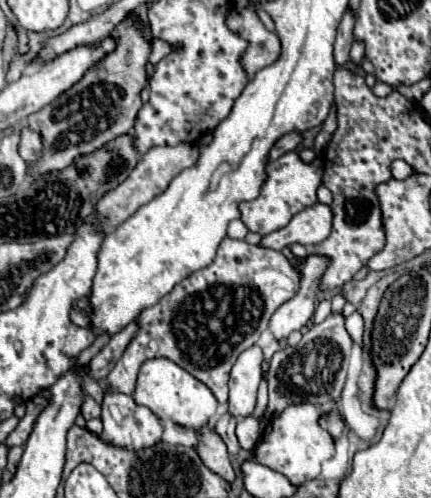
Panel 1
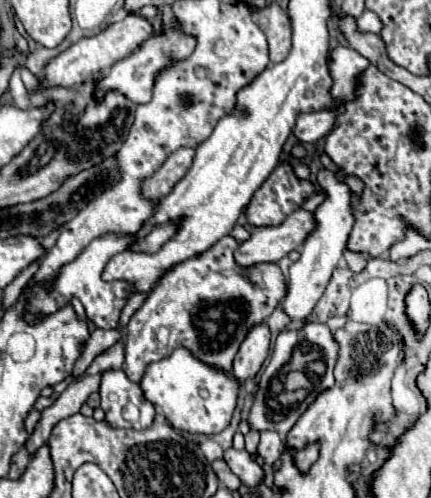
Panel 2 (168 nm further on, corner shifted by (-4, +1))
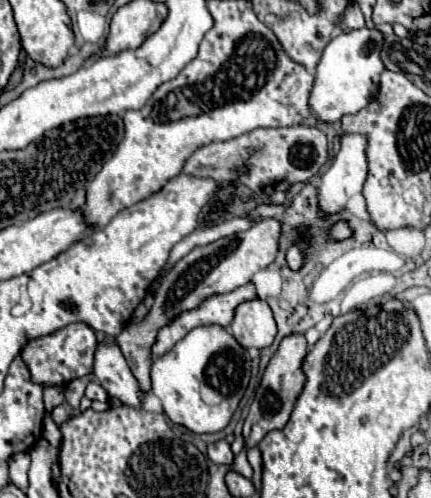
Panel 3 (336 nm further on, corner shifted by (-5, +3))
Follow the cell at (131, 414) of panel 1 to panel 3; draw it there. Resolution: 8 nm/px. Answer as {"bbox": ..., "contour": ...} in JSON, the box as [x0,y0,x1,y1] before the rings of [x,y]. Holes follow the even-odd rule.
{"bbox":[94,337,144,407],"contour":[[[104,337],[94,353],[94,377],[110,397],[118,397],[128,407],[140,407],[144,395],[138,389],[122,351],[114,337]]]}

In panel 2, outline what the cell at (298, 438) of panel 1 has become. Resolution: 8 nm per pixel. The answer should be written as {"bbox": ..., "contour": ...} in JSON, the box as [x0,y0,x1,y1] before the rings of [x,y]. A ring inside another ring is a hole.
{"bbox":[285,443,319,475],"contour":[[[309,443],[309,447],[303,447],[303,449],[285,447],[285,451],[293,457],[295,467],[297,467],[303,475],[309,473],[309,467],[319,459],[319,447],[317,447],[317,443]]]}

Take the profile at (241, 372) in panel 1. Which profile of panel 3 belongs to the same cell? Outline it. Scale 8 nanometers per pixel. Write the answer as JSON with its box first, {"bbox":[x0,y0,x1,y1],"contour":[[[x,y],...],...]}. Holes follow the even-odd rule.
{"bbox":[230,299,276,347],"contour":[[[264,299],[244,301],[234,313],[230,331],[242,347],[268,347],[276,337],[276,323],[270,305]]]}

